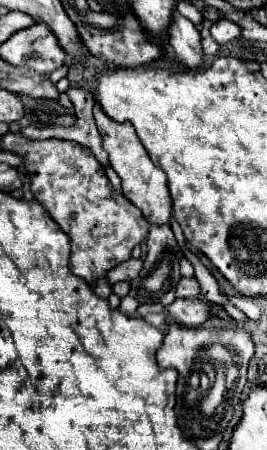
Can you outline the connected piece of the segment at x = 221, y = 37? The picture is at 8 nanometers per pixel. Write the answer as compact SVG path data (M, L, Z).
M223 18L211 26L211 36L217 44L227 44L227 42L241 36L241 28L239 28L239 24Z

